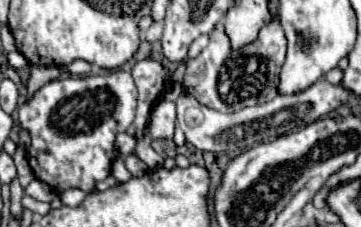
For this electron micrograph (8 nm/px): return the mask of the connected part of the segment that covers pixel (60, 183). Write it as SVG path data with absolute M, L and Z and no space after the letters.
M124 71L88 77L58 77L38 89L18 107L20 127L30 135L26 155L34 175L56 193L70 187L78 187L86 193L92 191L96 181L110 175L116 135L132 125L136 97L134 79Z

